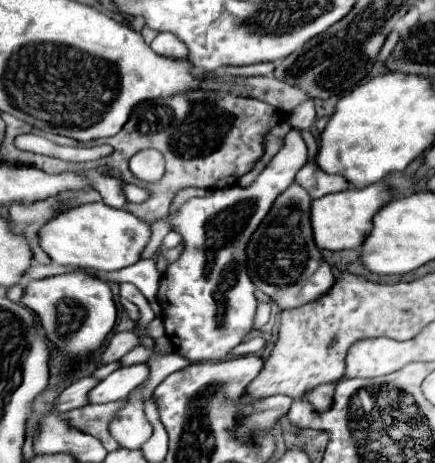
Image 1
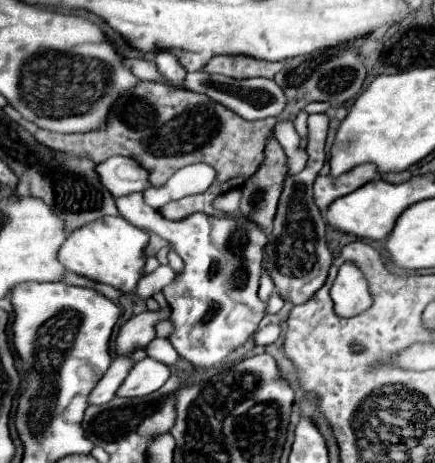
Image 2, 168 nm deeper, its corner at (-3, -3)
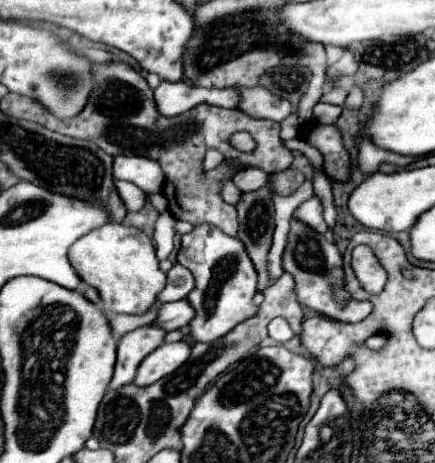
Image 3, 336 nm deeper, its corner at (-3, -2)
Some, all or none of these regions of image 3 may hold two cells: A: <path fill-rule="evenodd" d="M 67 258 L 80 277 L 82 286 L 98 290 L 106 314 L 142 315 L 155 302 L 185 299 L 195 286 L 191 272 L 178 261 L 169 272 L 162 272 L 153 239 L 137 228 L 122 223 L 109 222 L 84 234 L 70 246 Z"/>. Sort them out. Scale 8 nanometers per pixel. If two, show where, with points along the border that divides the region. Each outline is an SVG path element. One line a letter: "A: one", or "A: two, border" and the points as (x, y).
A: two, border (166, 273), (165, 283), (156, 295), (157, 301)

